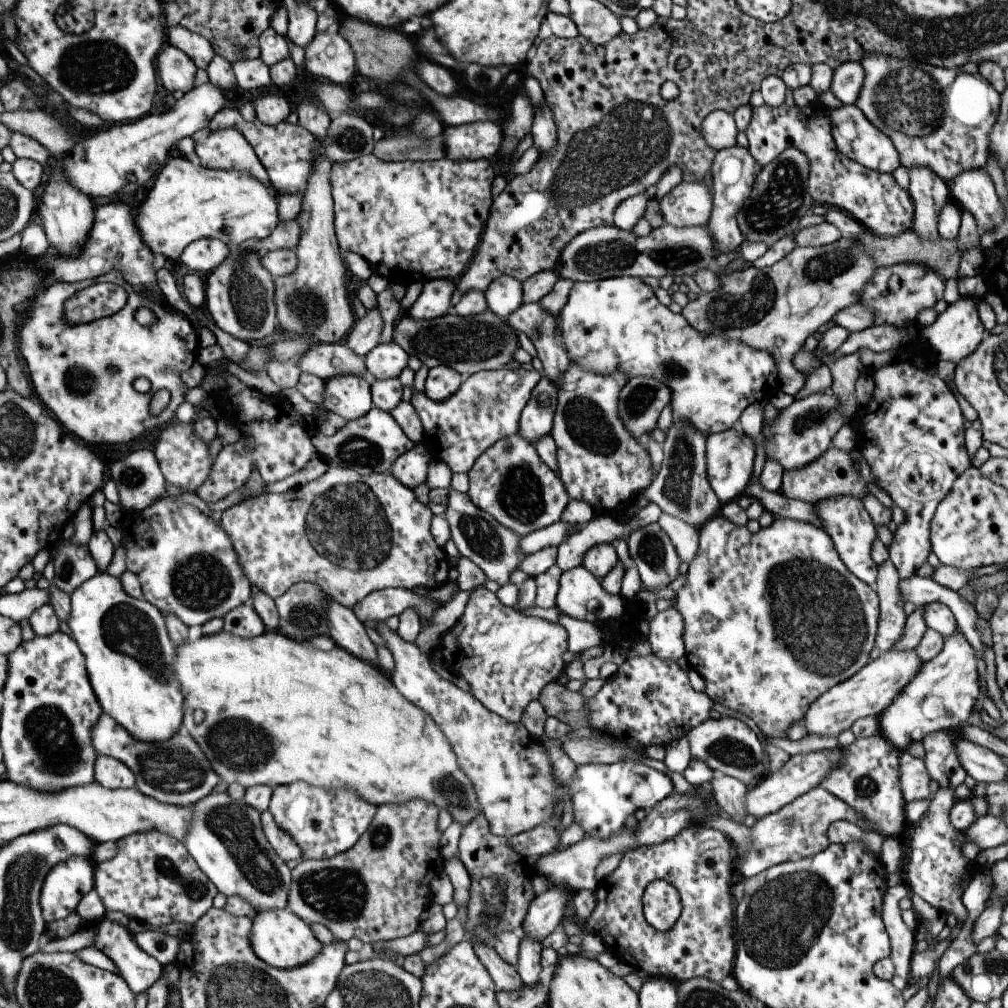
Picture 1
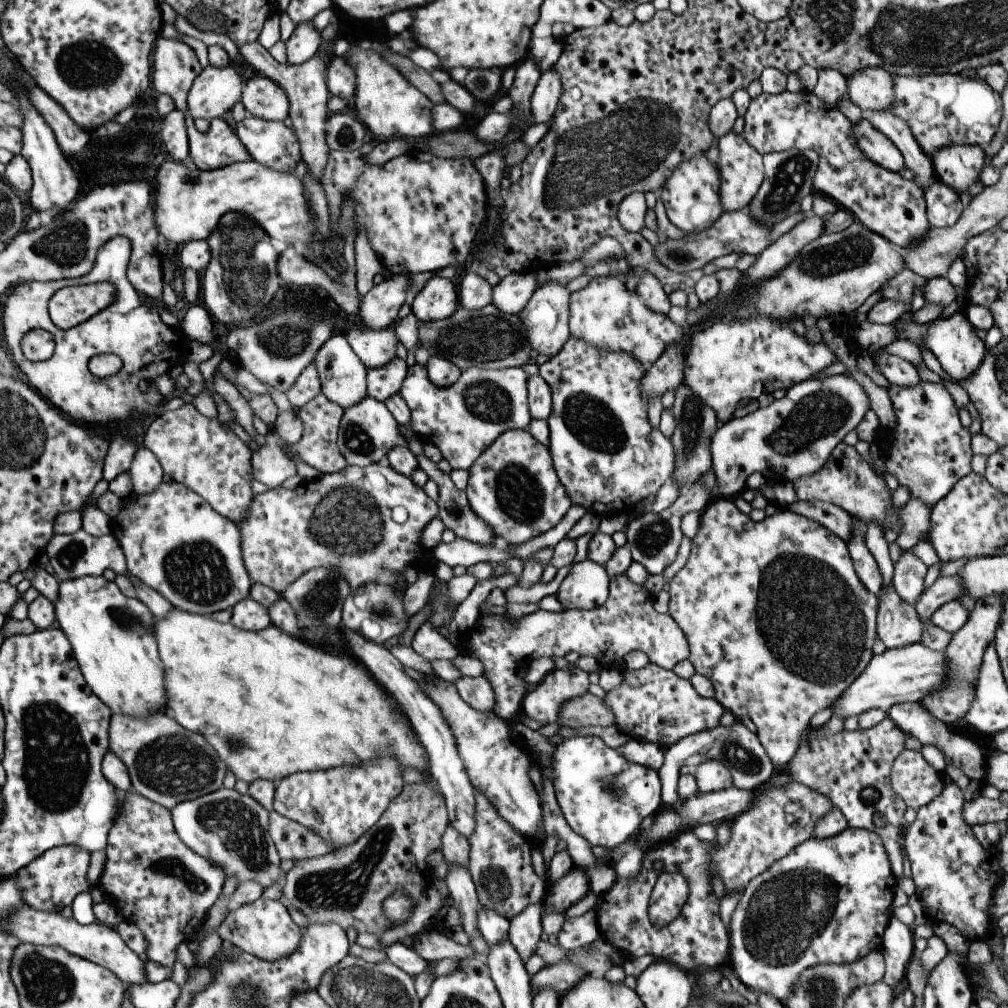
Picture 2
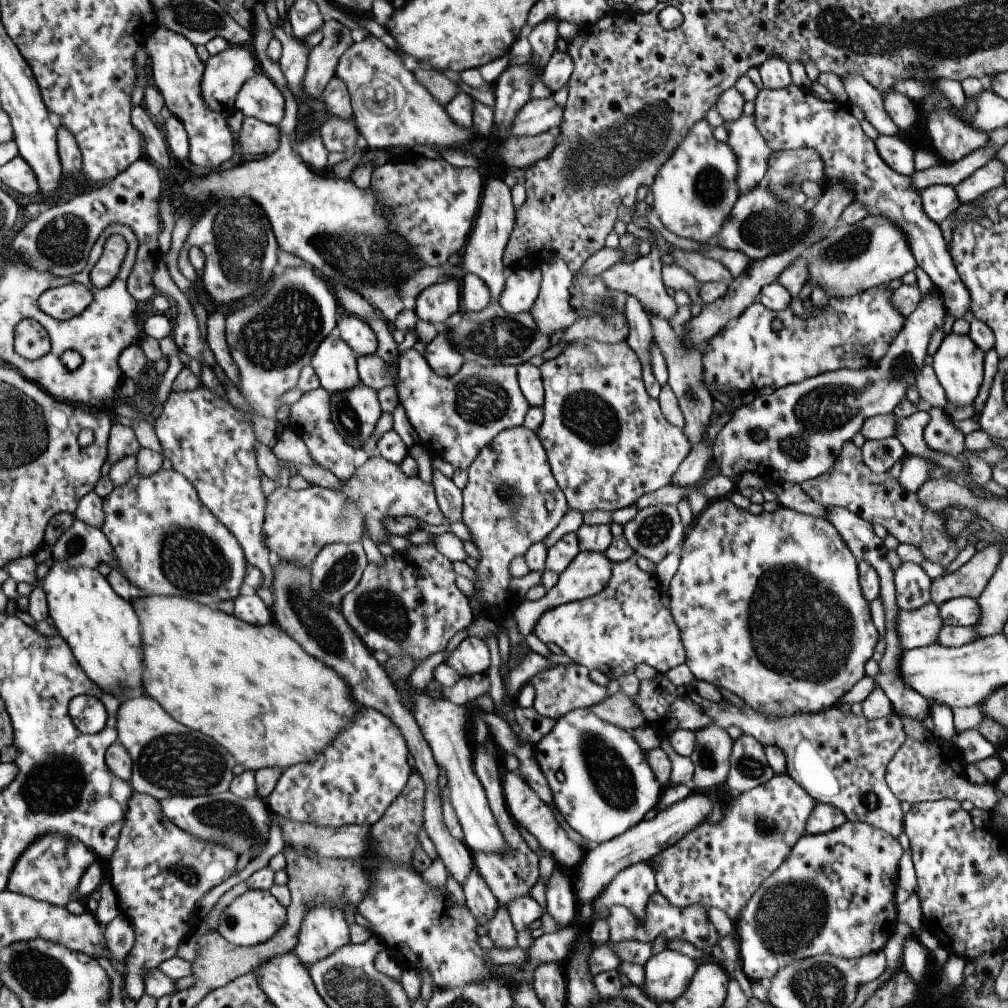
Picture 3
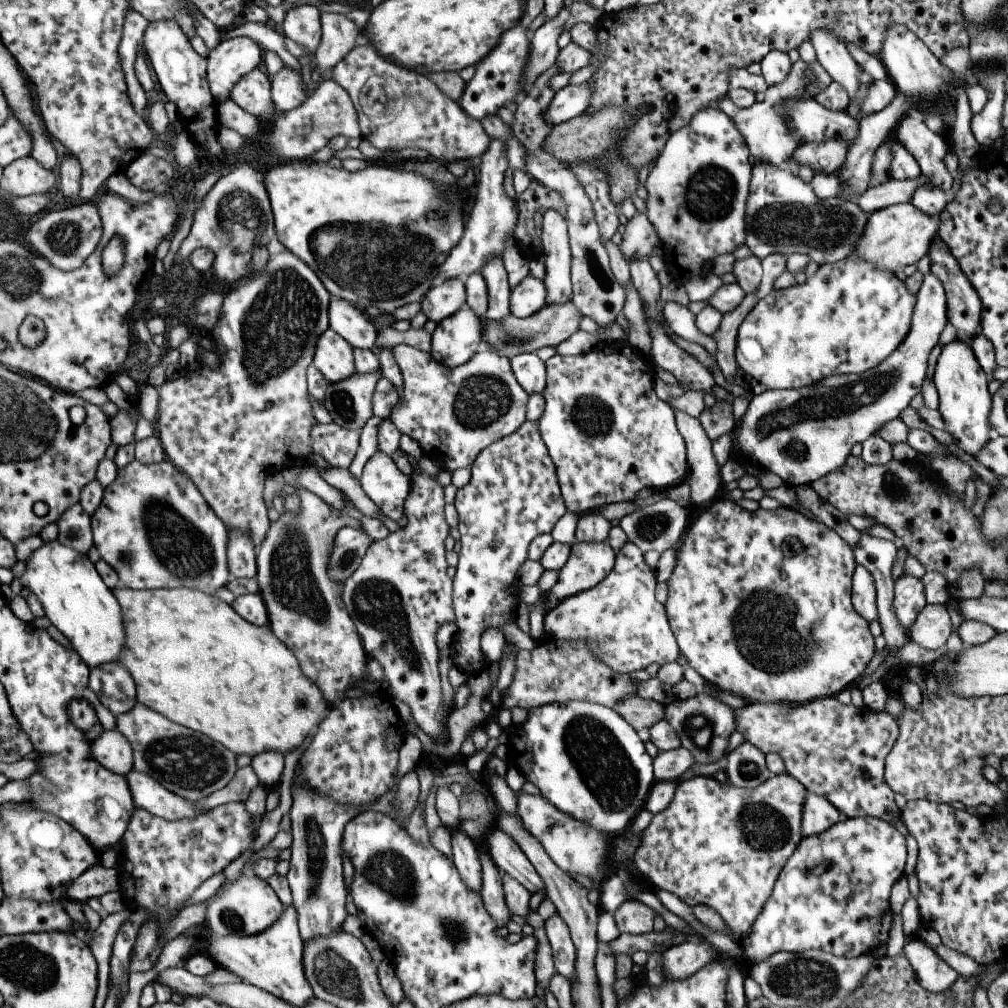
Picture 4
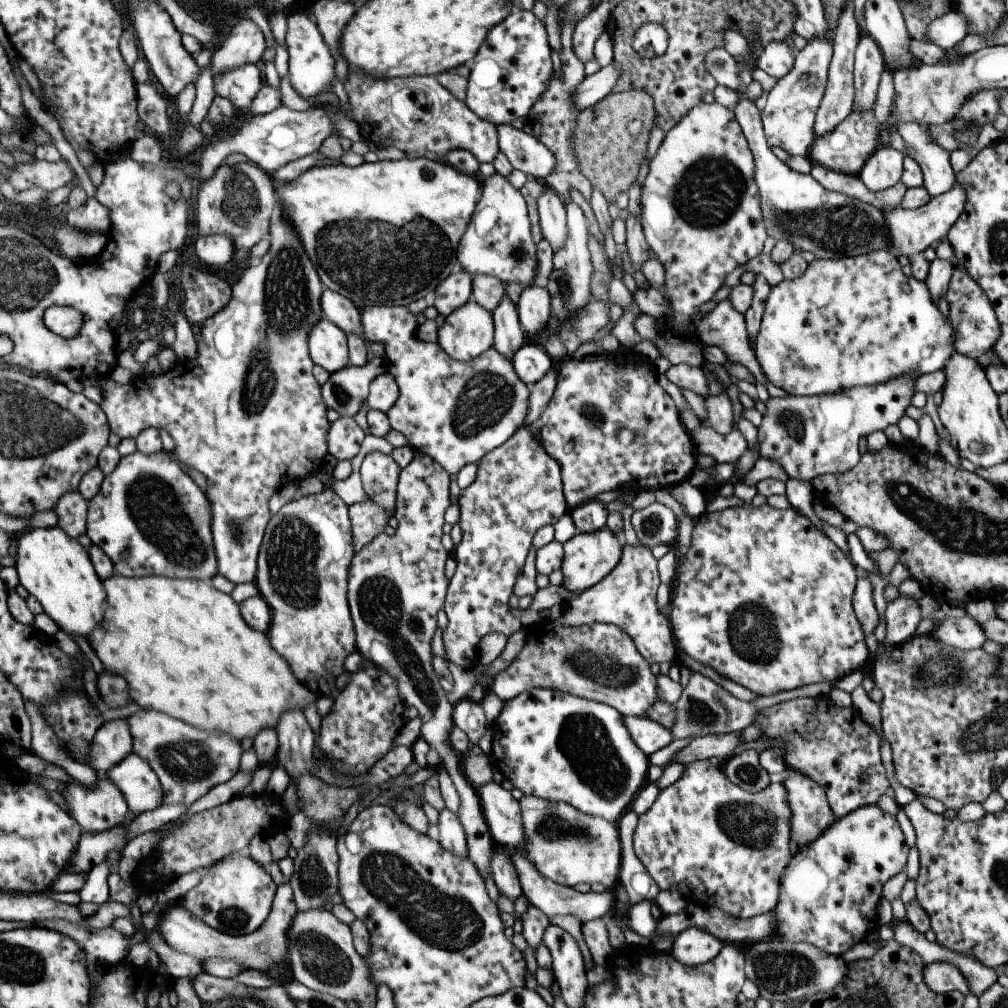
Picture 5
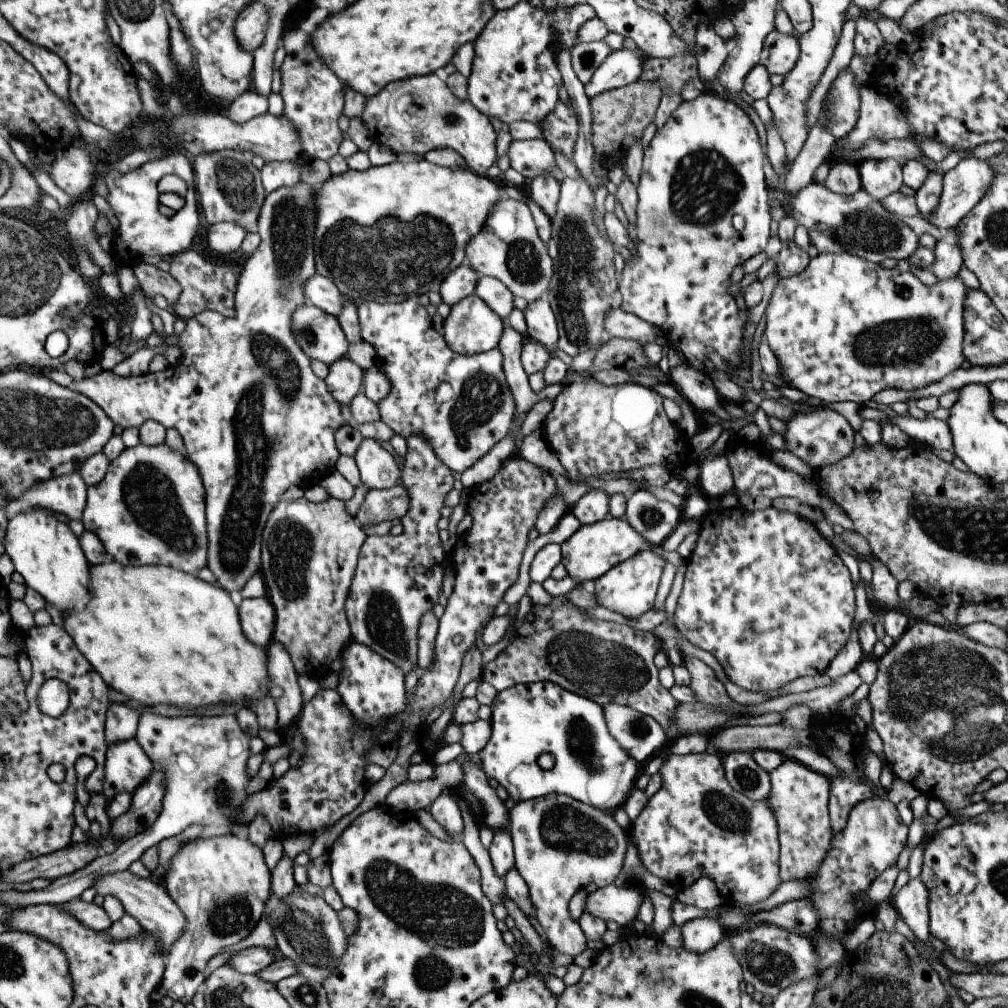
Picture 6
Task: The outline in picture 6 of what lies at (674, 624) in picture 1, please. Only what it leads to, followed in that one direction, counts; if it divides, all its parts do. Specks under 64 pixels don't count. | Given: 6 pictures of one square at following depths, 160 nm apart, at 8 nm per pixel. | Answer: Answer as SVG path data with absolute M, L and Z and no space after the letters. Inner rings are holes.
M656 546L639 551L597 578L590 588L596 606L616 612L627 619L637 619L650 610L665 566L665 560L663 556L659 556L658 549L660 548Z

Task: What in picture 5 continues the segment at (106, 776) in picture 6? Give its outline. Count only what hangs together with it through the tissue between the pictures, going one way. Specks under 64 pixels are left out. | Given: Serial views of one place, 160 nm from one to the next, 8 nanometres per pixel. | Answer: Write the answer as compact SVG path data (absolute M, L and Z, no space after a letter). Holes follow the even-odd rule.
M135 753L103 772L123 795L129 814L140 815L162 804L162 788L151 767Z

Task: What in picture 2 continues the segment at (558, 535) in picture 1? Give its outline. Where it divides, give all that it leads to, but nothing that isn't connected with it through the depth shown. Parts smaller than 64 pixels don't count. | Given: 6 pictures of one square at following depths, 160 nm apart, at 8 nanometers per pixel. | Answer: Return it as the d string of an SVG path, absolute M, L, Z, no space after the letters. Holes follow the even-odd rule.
M455 537L451 543L438 543L431 550L431 553L435 561L441 561L443 564L447 564L451 569L453 566L463 566L463 568L466 569L468 566L473 566L479 561L487 561L490 564L503 563L505 560L509 560L509 558L513 557L511 554L512 546L517 545L509 545L507 548L499 548L491 544L486 547L482 547L477 543L472 543L468 540Z

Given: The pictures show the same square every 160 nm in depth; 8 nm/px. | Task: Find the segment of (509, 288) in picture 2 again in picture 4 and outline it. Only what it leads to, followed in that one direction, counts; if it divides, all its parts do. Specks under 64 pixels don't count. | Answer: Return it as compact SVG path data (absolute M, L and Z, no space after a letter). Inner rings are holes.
M528 272L513 288L510 288L508 296L510 314L520 319L531 316L545 306L544 296L542 280Z

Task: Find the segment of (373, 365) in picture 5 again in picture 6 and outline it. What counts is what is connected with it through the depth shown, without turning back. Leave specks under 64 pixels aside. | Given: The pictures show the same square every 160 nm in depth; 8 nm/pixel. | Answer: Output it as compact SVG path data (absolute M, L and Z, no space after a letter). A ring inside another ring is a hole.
M344 357L327 368L324 382L335 402L343 406L349 404L349 400L359 393L362 379L361 368Z

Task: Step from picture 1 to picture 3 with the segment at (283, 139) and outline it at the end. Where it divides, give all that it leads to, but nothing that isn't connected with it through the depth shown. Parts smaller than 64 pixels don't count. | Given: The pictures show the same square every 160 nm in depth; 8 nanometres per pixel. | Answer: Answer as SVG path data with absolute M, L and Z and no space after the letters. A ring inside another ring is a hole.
M243 117L235 134L239 154L272 154L278 147L277 125L270 125L253 117Z

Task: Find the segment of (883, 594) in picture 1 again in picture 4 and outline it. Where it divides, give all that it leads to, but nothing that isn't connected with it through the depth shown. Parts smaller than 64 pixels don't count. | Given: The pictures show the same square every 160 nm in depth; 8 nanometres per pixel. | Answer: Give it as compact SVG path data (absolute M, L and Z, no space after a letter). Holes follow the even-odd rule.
M927 603L917 613L912 625L906 628L908 640L927 650L944 645L951 631L951 621L944 604Z

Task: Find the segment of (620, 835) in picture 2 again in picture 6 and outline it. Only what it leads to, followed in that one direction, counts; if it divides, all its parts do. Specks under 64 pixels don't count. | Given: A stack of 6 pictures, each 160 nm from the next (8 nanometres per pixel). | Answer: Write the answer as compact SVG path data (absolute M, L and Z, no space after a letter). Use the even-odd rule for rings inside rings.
M537 682L517 684L497 692L489 708L490 736L485 746L477 752L477 758L482 772L487 778L496 780L507 792L507 798L517 803L555 793L610 813L623 805L633 789L641 765L609 736L599 704L561 689L557 684ZM541 754L553 756L553 766L549 770L541 770L537 765Z

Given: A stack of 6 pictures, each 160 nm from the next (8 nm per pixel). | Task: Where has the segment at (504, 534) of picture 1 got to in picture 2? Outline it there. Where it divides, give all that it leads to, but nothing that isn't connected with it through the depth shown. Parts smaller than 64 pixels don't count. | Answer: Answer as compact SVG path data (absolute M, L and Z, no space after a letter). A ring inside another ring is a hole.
M417 435L407 436L407 448L416 456L418 468L425 471L428 478L438 486L438 517L443 521L445 528L449 528L454 536L463 540L468 540L472 543L477 543L479 546L486 547L491 545L495 538L492 528L483 522L468 505L468 500L465 497L464 491L457 490L451 482L448 474L441 472L434 462L431 462L427 457L423 456L421 442L417 439Z

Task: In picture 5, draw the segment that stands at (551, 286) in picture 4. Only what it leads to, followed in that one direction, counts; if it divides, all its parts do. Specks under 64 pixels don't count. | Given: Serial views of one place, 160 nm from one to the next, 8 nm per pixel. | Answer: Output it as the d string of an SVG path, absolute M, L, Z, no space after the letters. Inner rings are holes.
M538 185L536 193L536 209L538 225L542 240L546 240L552 252L557 252L565 242L568 232L566 227L566 210L564 203L555 192L545 186Z

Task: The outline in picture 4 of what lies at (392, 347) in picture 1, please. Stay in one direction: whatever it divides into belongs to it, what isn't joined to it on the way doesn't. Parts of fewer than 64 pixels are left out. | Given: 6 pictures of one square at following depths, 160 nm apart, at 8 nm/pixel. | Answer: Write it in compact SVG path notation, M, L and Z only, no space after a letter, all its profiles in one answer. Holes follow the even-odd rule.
M340 299L328 303L328 328L336 332L352 348L373 350L377 329L369 316L351 303Z

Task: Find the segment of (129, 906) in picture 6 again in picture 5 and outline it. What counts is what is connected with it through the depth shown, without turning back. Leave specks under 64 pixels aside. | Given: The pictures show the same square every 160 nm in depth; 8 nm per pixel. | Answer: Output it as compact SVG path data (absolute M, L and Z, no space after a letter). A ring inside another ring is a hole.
M287 880L276 887L270 906L269 914L261 923L261 926L252 933L246 935L228 935L213 927L207 926L203 921L194 917L181 905L174 905L167 910L163 909L157 916L154 930L163 937L167 946L180 953L193 956L202 962L205 959L219 957L236 962L242 970L254 970L267 973L278 984L284 967L288 966L288 948L286 933L292 925L294 916L298 910L292 899L292 890Z

